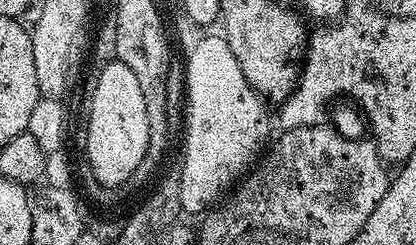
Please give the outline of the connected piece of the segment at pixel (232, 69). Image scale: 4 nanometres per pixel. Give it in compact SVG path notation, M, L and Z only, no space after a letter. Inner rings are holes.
M218 36L201 38L187 57L187 146L181 160L180 205L187 215L210 210L256 164L271 129L264 98L245 79L226 36Z

